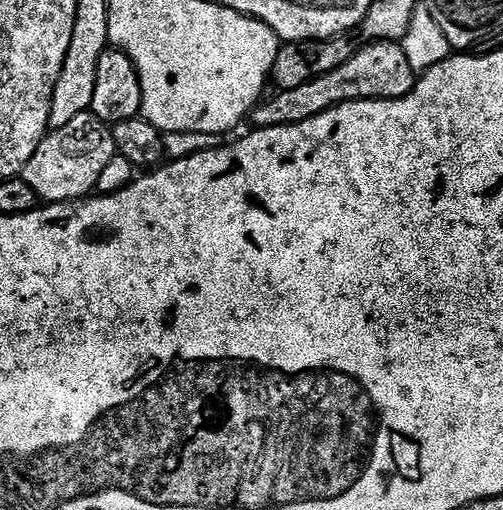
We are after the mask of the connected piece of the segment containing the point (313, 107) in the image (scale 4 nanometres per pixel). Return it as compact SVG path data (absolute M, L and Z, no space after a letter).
M378 40L361 47L365 48L358 52L356 49L343 66L327 74L319 74L311 78L311 82L303 82L303 86L295 86L295 90L277 90L270 100L262 99L251 113L252 127L259 129L298 124L352 100L398 100L415 87L418 73L411 70L411 62L407 62L407 54L403 54L400 43Z

